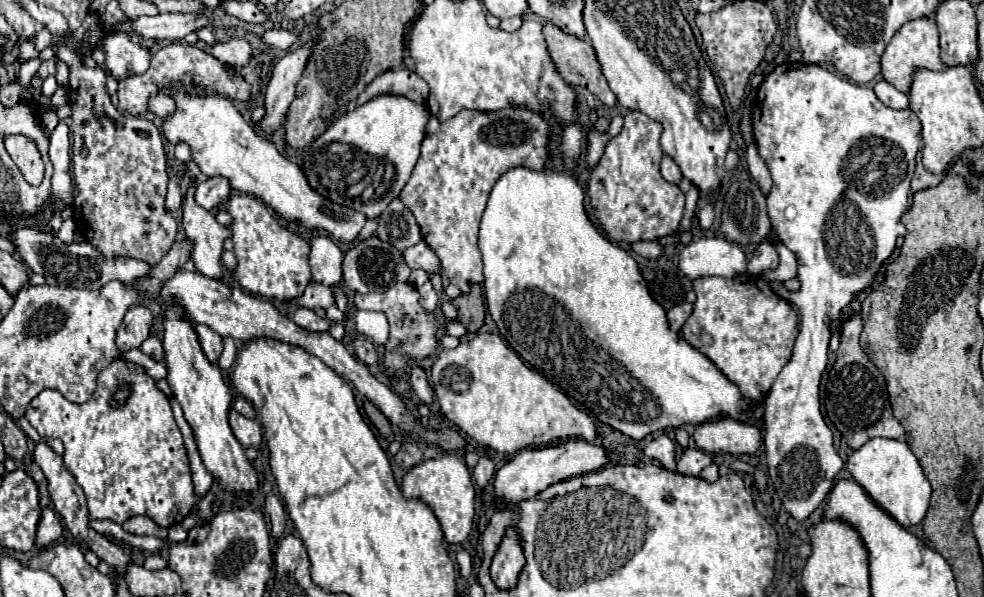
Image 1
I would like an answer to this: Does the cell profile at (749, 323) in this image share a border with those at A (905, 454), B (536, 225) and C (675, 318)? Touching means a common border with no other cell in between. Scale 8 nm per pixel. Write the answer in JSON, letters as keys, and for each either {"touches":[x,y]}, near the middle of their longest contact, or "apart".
{"A":"apart","B":{"touches":[719,369]},"C":{"touches":[686,319]}}

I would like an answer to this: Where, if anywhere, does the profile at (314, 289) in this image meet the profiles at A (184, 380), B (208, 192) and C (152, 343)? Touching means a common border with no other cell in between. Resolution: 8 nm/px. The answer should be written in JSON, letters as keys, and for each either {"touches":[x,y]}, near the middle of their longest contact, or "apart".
{"A":"apart","B":"apart","C":"apart"}

